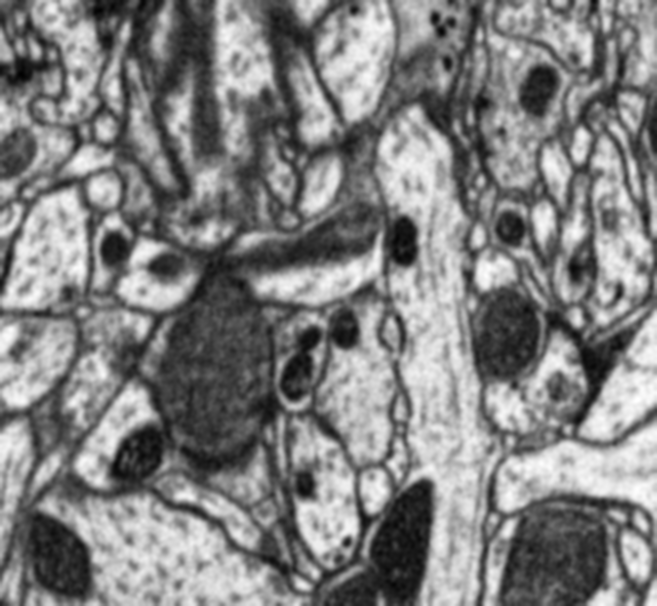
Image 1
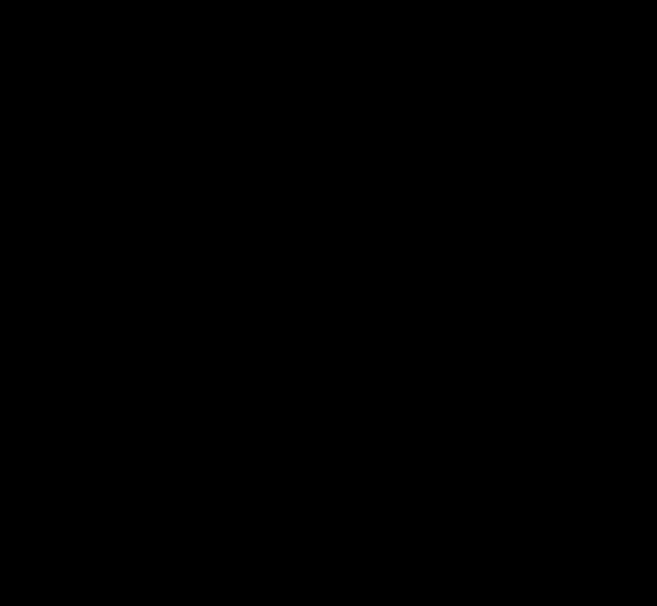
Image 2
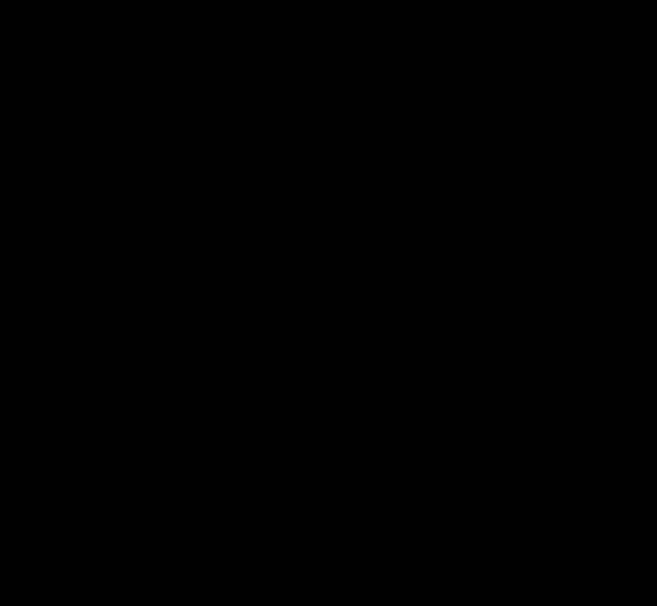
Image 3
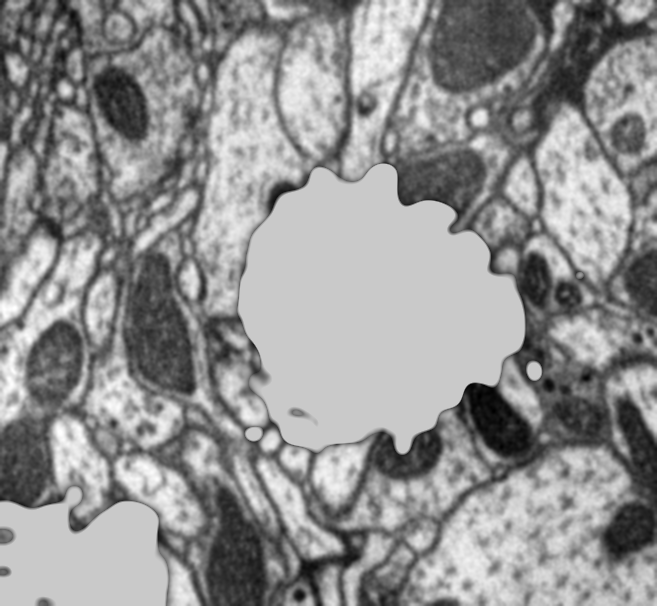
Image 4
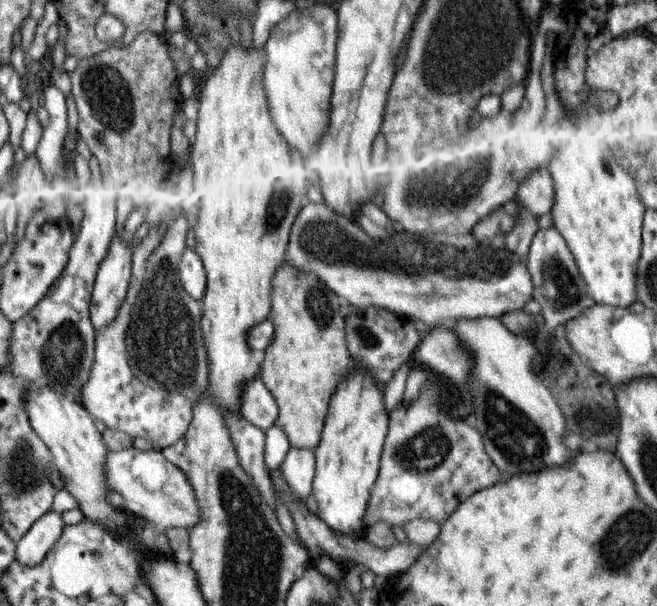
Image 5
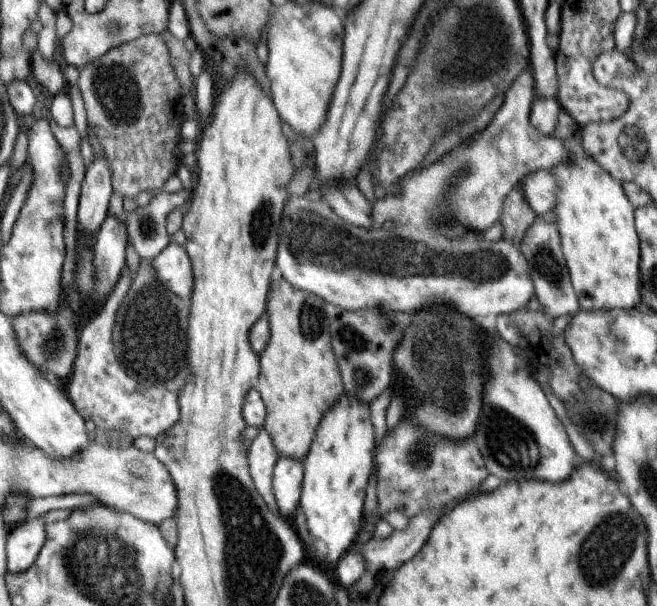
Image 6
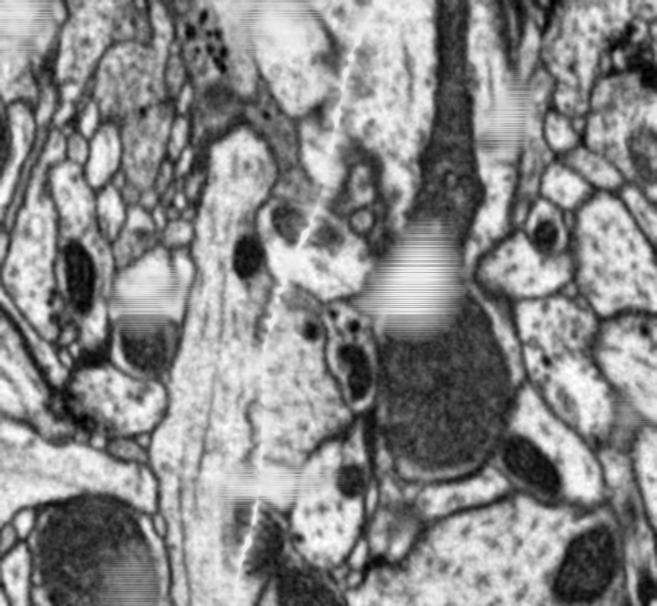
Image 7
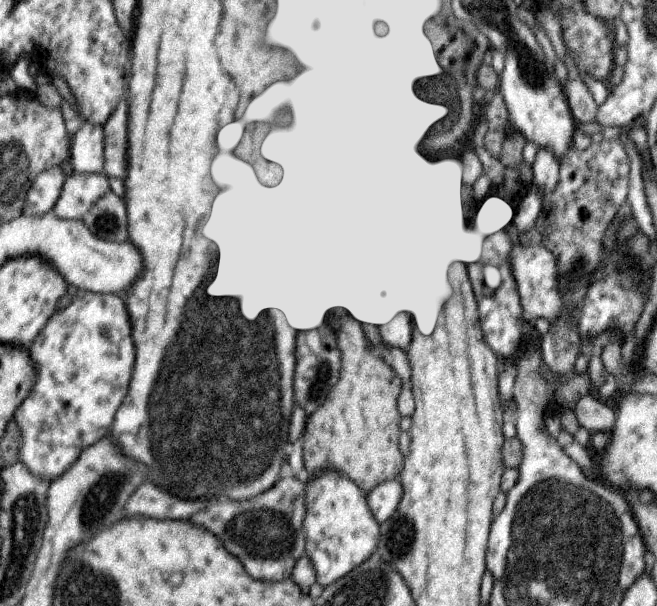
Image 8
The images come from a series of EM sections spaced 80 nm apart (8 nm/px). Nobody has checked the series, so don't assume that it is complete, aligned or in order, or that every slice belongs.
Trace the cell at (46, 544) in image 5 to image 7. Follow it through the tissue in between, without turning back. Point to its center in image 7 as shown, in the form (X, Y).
(14, 574)

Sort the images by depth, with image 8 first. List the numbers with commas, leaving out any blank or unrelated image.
8, 7, 1, 6, 5, 4

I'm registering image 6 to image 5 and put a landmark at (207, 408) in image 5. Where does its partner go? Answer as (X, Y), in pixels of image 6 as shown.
(199, 408)

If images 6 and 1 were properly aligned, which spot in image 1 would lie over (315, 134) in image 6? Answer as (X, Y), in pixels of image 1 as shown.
(341, 134)

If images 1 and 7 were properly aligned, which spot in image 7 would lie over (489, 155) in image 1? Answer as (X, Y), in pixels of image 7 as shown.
(166, 161)

